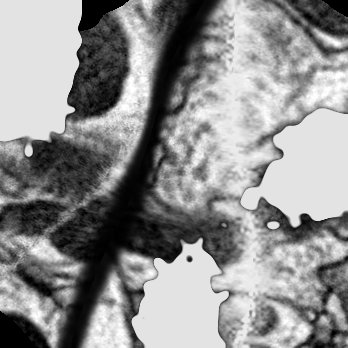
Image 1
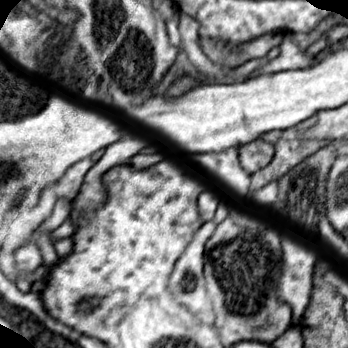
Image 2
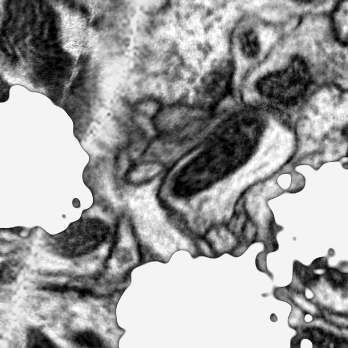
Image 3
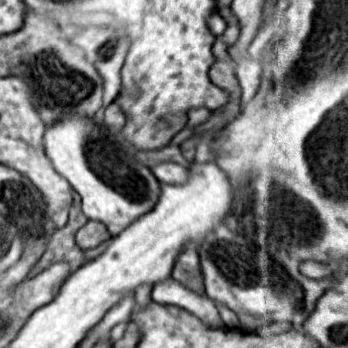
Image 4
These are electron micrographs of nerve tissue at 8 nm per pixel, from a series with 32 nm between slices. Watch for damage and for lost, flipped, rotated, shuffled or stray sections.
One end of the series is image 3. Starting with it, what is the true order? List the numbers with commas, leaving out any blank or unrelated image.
3, 4, 1, 2

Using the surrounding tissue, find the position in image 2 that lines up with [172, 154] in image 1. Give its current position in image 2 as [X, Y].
[149, 176]

